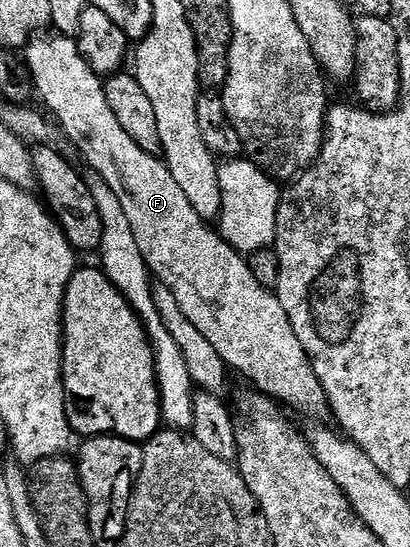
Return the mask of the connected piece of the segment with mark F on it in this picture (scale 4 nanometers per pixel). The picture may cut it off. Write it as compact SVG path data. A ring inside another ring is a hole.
M39 34L26 45L24 59L34 79L37 99L46 103L45 111L54 112L56 124L58 119L67 138L78 144L87 162L94 164L93 171L102 177L112 194L120 198L120 206L124 206L124 214L128 214L132 234L136 234L140 254L144 254L151 277L161 287L172 290L180 310L184 310L184 318L188 318L188 322L192 322L192 326L196 326L196 330L200 330L200 334L212 342L216 354L224 358L227 369L251 380L254 383L251 385L257 391L275 402L286 403L298 412L311 412L314 416L322 411L325 413L328 408L326 395L312 370L312 362L304 346L300 346L300 338L296 338L296 330L292 330L292 322L288 322L288 314L284 314L284 306L280 306L280 298L271 289L260 286L260 282L252 278L249 259L226 243L207 221L200 218L200 214L196 214L196 210L192 210L192 202L188 202L184 190L176 186L176 178L172 178L165 163L158 156L136 146L128 130L123 130L120 122L116 122L116 114L112 114L108 106L103 77L96 75L88 62L84 62L77 39Z

